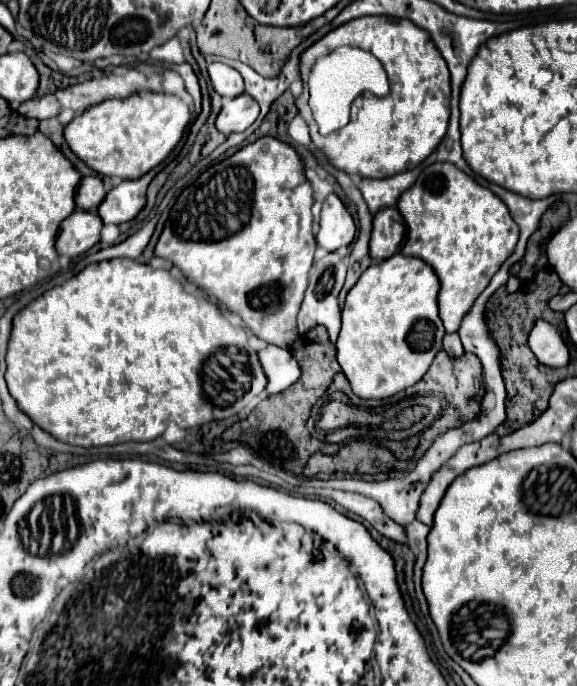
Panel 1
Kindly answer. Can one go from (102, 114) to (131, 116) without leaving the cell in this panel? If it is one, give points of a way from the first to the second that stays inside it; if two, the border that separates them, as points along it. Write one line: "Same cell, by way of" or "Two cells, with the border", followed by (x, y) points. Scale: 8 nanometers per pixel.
Same cell, by way of (114, 109)

